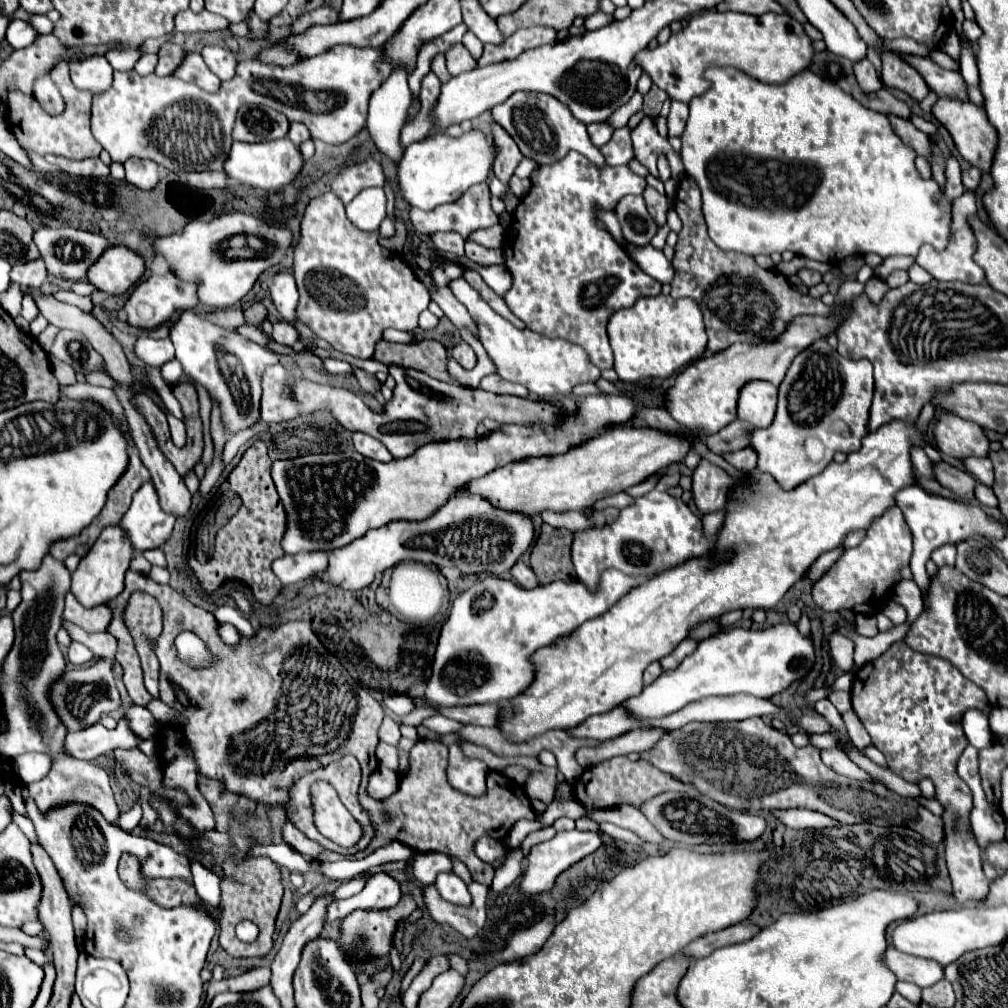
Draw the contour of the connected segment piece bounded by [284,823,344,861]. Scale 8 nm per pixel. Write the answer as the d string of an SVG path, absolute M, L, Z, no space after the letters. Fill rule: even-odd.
M286 823L286 825L284 825L284 841L286 841L292 849L296 849L296 851L302 853L302 855L308 855L308 857L314 859L314 861L340 861L340 859L344 859L342 855L324 849L324 847L318 845L316 841L310 841L310 839L308 839L302 831L298 831L292 823Z

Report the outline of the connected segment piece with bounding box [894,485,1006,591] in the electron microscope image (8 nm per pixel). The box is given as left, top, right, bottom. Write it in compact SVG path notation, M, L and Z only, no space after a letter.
M910 485L902 491L898 491L898 495L894 495L894 505L900 507L910 531L912 531L912 539L914 539L914 555L910 561L910 569L914 575L914 581L918 583L918 587L924 591L928 585L928 573L926 573L926 559L930 559L930 553L946 543L960 543L968 537L980 535L980 537L1004 537L1006 527L1002 527L998 521L990 519L982 509L972 507L972 505L964 505L958 501L950 501L944 497L936 497L936 495L928 495L922 487L918 485Z

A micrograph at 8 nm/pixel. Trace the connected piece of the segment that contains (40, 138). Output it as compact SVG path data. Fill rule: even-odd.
M60 63L58 67L54 67L52 81L58 85L58 89L66 101L66 111L58 117L52 117L46 111L42 111L42 107L38 105L38 101L32 95L24 95L20 91L12 91L8 95L8 123L12 125L12 131L18 139L18 143L22 143L24 149L30 149L38 155L52 153L52 155L60 155L60 157L74 159L74 161L82 161L86 157L98 157L102 151L102 145L94 139L94 135L90 131L92 95L88 91L78 91L74 87L74 83L70 81L66 63Z

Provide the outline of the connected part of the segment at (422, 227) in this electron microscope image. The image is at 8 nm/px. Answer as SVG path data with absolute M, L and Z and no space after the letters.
M482 182L470 187L458 201L442 205L442 207L436 207L434 211L426 213L422 209L410 207L410 221L412 221L414 229L416 229L416 233L420 233L420 235L434 235L438 231L456 231L464 239L468 239L472 231L488 229L488 227L498 223L498 215L490 207L490 193L488 191L490 191L488 185L486 182Z

